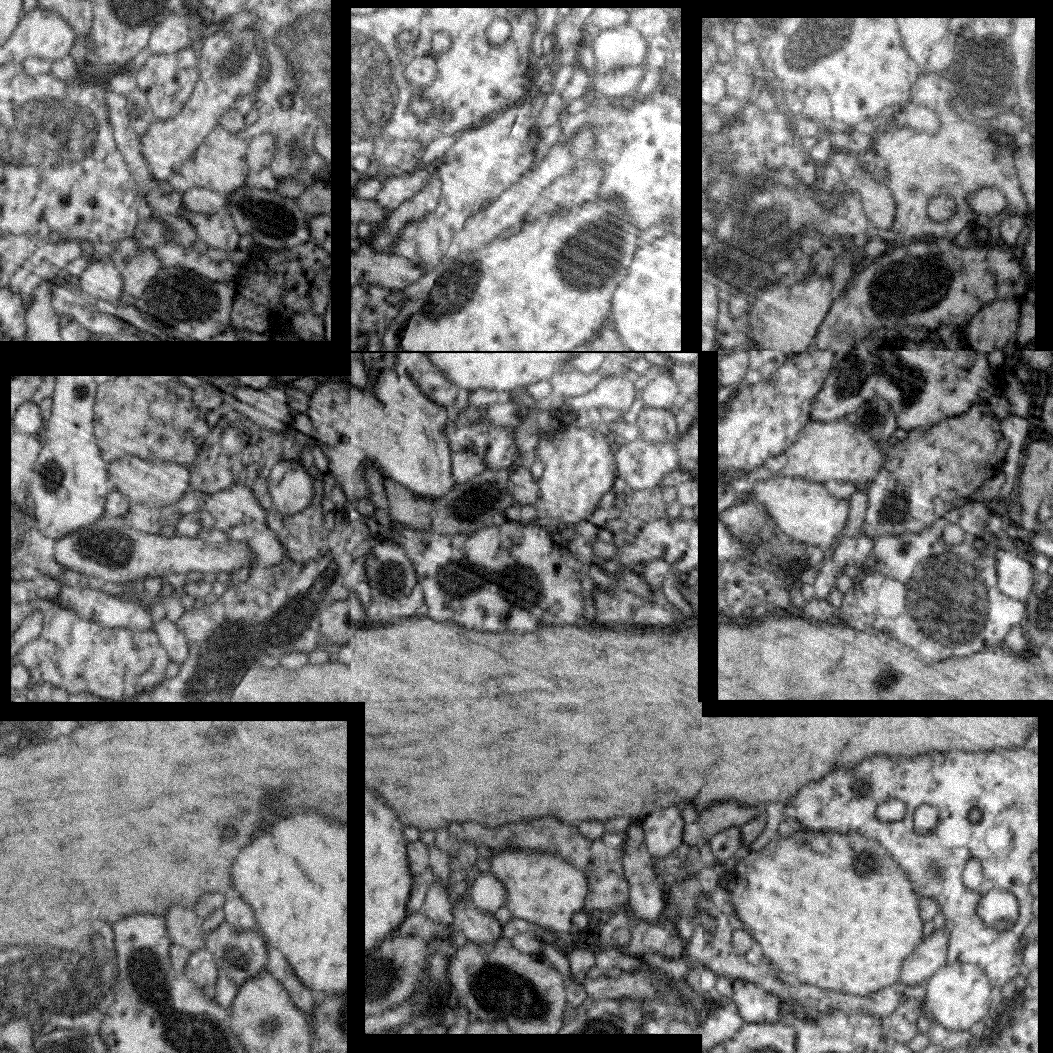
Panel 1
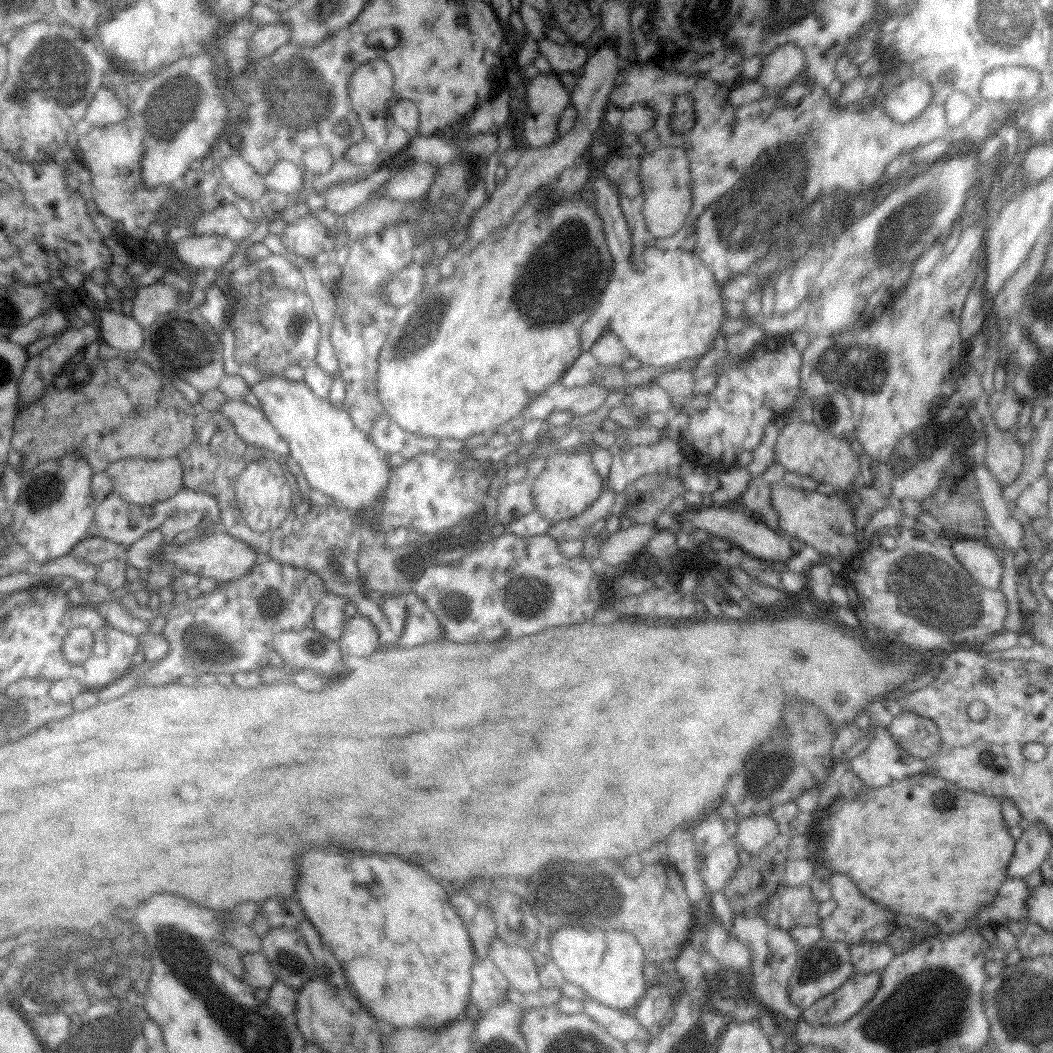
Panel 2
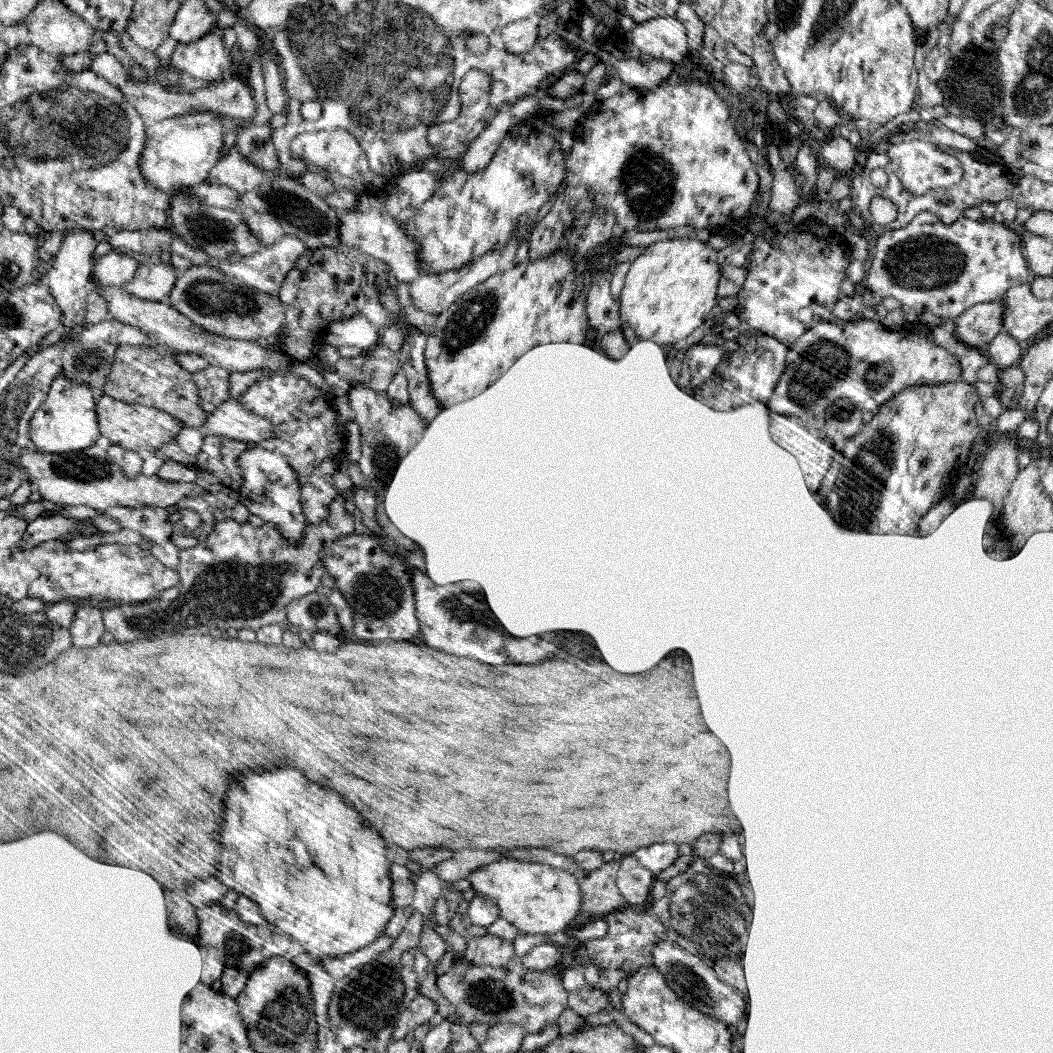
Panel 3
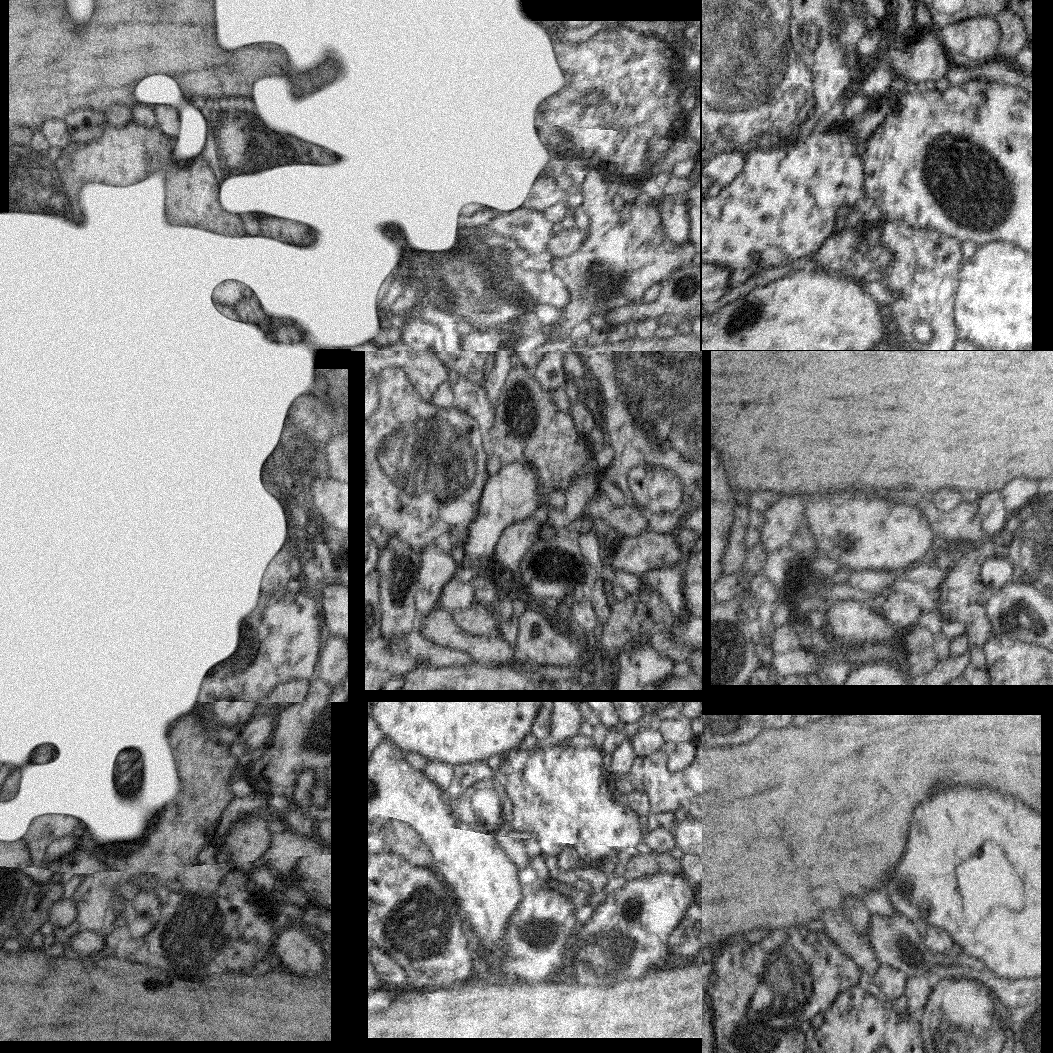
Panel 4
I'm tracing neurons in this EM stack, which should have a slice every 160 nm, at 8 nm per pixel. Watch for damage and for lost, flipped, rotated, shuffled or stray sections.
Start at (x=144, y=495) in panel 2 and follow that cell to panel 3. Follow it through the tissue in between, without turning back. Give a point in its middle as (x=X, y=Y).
(x=134, y=427)

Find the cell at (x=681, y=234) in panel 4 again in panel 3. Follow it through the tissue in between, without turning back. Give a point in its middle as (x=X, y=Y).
(x=272, y=494)

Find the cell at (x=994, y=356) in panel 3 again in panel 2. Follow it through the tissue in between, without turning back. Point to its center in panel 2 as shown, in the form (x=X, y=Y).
(x=1010, y=301)

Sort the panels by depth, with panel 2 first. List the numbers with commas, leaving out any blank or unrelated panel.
2, 1, 3, 4

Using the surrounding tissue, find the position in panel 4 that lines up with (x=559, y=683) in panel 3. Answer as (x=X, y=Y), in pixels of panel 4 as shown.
(x=593, y=1003)

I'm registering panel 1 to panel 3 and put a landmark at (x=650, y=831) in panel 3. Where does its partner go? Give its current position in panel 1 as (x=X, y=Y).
(x=647, y=796)

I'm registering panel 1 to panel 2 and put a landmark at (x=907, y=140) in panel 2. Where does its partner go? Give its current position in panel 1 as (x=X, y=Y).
(x=883, y=233)

